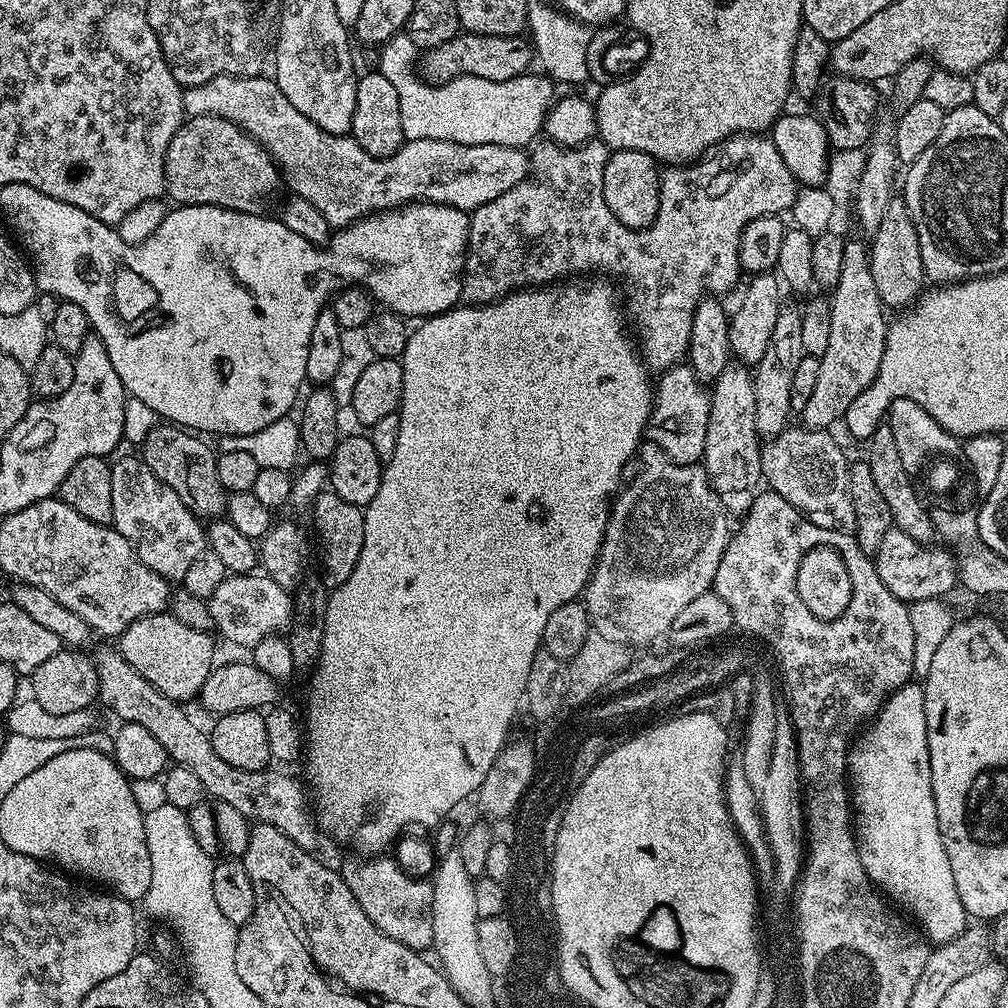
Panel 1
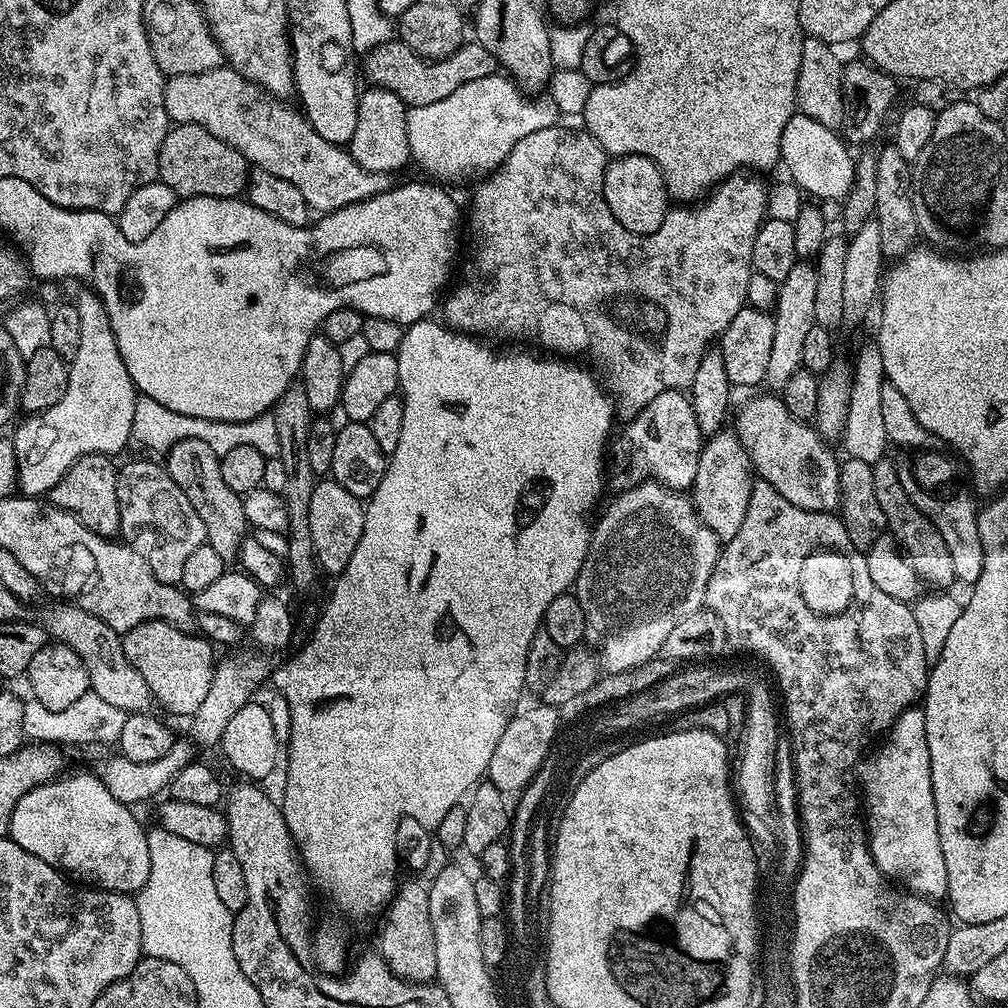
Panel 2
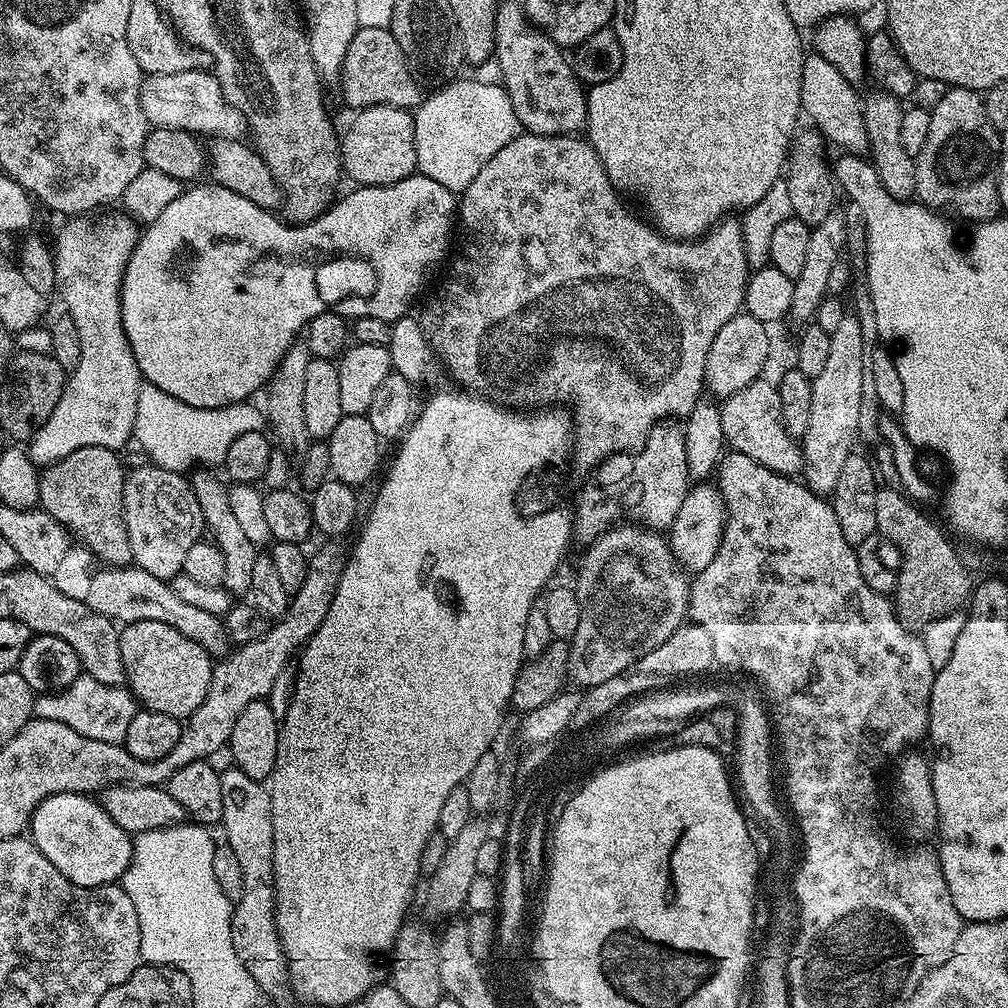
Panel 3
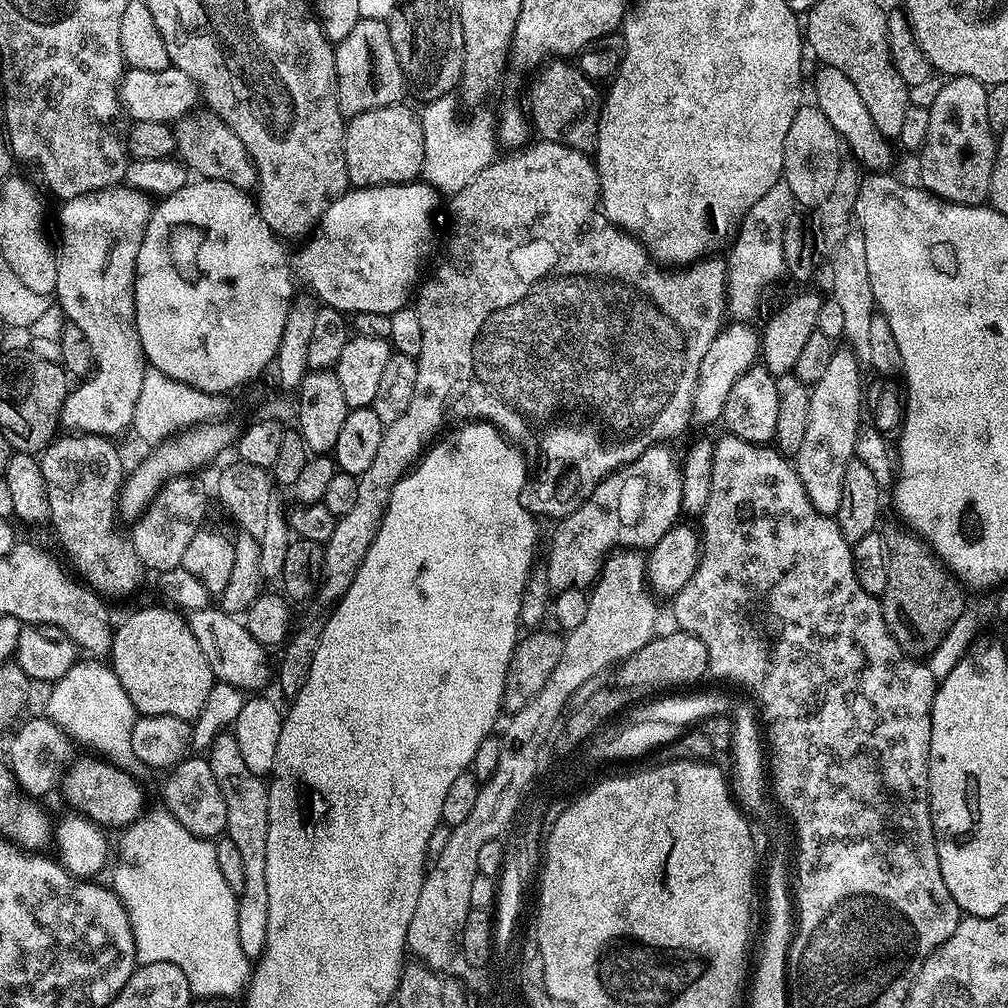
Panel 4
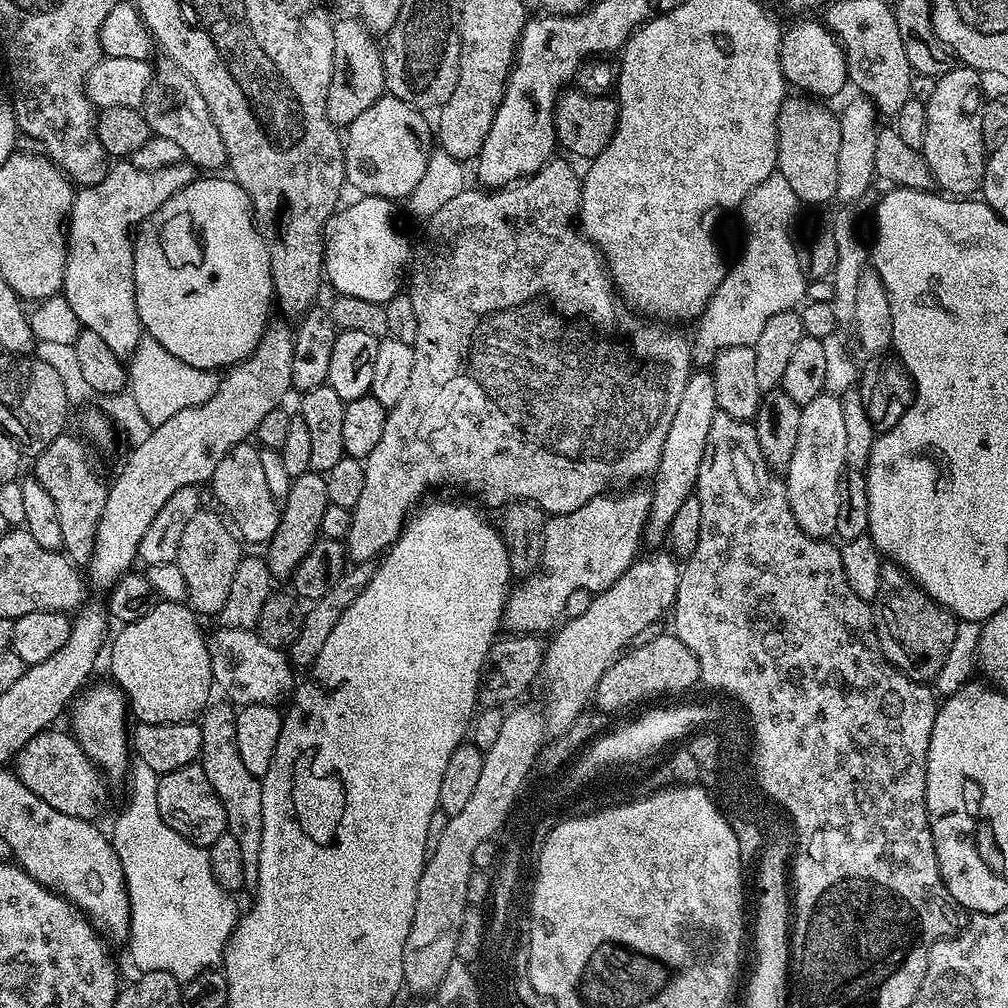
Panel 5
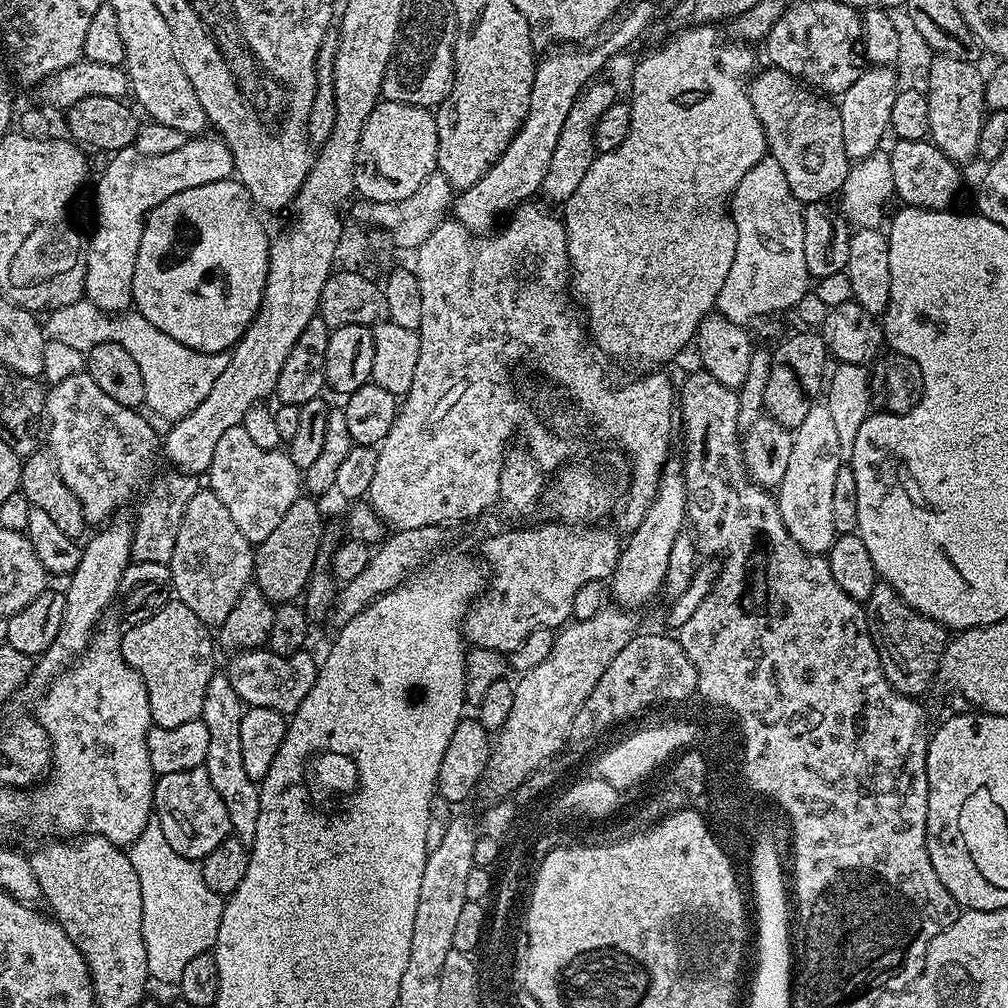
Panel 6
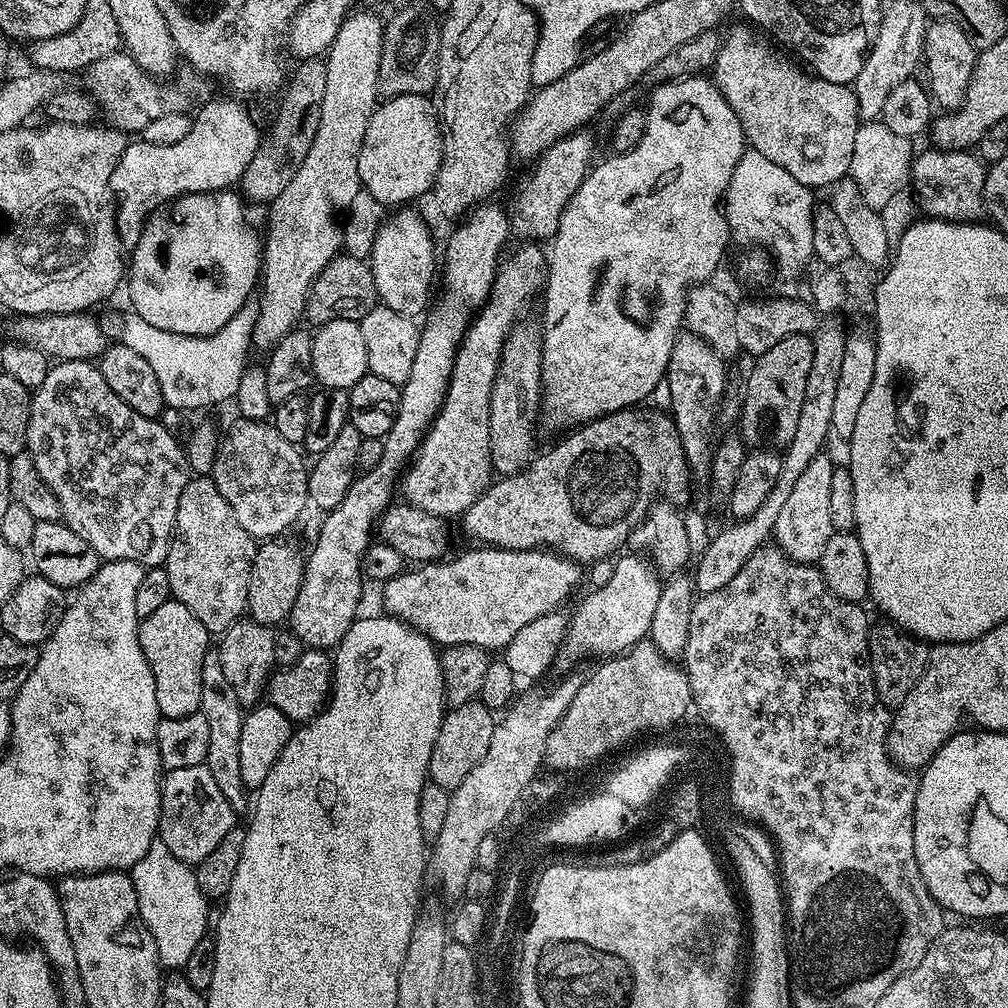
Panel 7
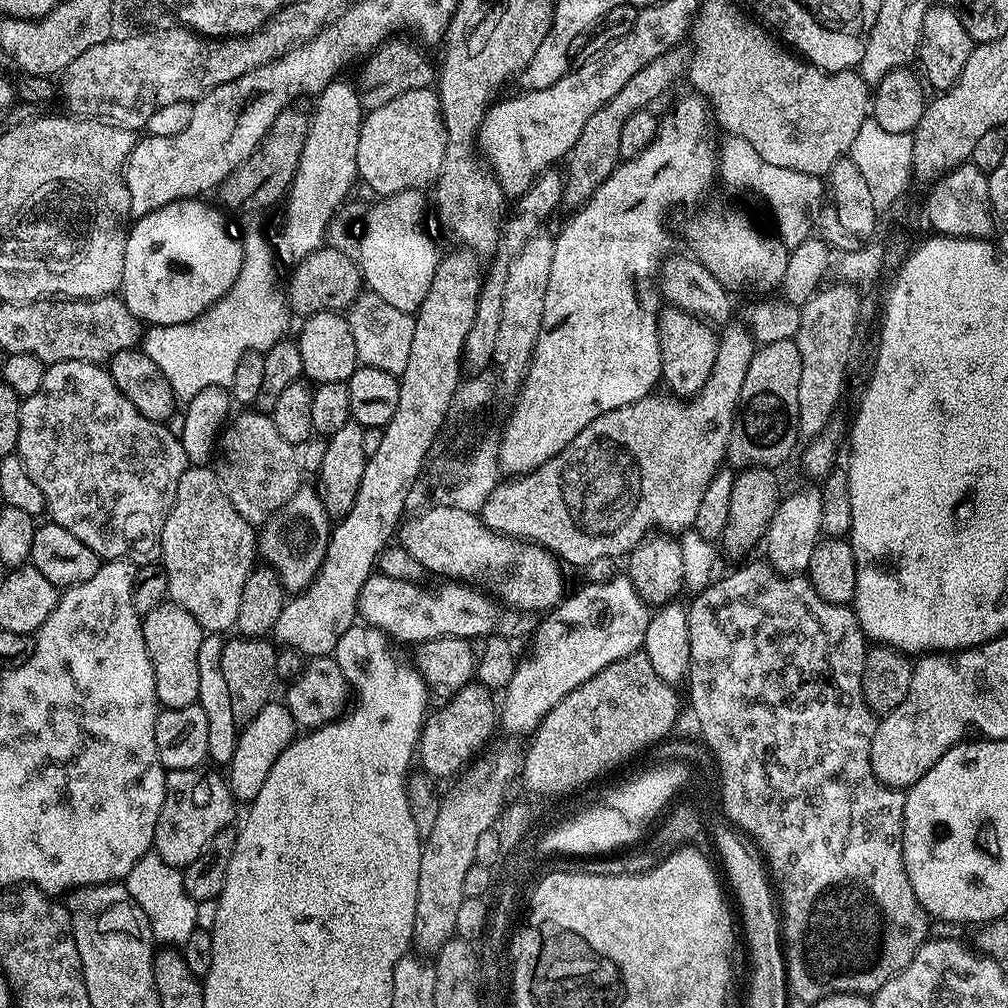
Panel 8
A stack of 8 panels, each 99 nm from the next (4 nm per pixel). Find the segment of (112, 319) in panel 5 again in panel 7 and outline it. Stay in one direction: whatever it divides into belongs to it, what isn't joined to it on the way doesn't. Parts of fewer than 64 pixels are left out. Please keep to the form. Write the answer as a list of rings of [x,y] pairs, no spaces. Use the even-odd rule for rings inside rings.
[[[213,98],[200,107],[192,116],[190,134],[186,134],[186,138],[181,138],[170,146],[154,146],[143,138],[137,139],[137,144],[136,141],[128,143],[122,158],[118,158],[118,166],[114,166],[114,174],[108,183],[116,209],[116,233],[119,234],[121,245],[125,249],[135,248],[140,237],[140,229],[155,208],[160,208],[186,194],[223,192],[239,185],[240,179],[244,177],[246,166],[260,149],[262,132],[256,129],[251,114],[240,105],[243,103],[239,99],[228,99],[232,100]]]

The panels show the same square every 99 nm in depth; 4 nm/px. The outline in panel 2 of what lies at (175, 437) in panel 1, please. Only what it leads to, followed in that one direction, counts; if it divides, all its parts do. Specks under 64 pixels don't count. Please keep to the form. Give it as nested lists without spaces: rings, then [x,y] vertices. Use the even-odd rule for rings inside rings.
[[[186,438],[182,442],[169,448],[166,453],[166,467],[170,478],[178,482],[178,490],[186,494],[190,506],[198,510],[202,518],[202,526],[206,526],[208,535],[207,543],[217,554],[222,554],[226,562],[232,562],[239,557],[240,544],[246,539],[246,533],[250,525],[244,513],[244,501],[241,493],[230,490],[226,481],[222,478],[222,466],[220,457],[206,446],[199,438]]]

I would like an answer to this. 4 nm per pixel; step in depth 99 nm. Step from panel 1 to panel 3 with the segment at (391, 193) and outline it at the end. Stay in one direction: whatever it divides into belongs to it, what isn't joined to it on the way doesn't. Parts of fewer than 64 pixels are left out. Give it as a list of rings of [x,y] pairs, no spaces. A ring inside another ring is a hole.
[[[195,68],[182,74],[147,77],[140,85],[140,105],[152,128],[186,130],[218,140],[239,140],[248,132],[246,118],[226,102],[222,86],[208,70]]]

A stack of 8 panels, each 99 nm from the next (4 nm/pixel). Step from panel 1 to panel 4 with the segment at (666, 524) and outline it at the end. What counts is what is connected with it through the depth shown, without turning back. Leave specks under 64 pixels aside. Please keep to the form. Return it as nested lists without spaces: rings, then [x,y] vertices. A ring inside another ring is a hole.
[[[639,551],[616,552],[605,561],[595,584],[591,585],[588,592],[586,619],[582,621],[582,626],[571,629],[564,636],[562,658],[558,658],[558,666],[554,666],[550,678],[546,678],[546,686],[542,686],[542,690],[538,690],[536,697],[522,706],[522,710],[511,713],[509,720],[512,721],[509,722],[508,729],[502,732],[498,766],[490,779],[480,785],[478,799],[482,802],[478,804],[478,810],[482,814],[482,820],[486,810],[498,814],[504,812],[502,816],[512,815],[521,788],[524,788],[532,774],[536,749],[541,740],[544,740],[565,696],[584,677],[596,672],[597,667],[605,664],[605,661],[632,652],[632,649],[639,648],[648,639],[653,627],[653,617],[658,612],[655,602],[657,603],[646,589],[646,560]]]

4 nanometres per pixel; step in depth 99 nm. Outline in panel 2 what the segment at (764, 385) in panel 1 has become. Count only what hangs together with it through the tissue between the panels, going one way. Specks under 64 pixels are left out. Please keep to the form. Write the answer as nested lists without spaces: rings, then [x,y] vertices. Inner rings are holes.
[[[797,262],[786,274],[784,280],[779,281],[776,289],[774,305],[774,343],[770,345],[770,363],[766,365],[766,384],[772,390],[783,390],[786,382],[790,382],[790,374],[794,374],[802,366],[802,345],[808,331],[816,325],[814,318],[814,294],[818,290],[818,278],[816,277],[817,265],[812,262]]]

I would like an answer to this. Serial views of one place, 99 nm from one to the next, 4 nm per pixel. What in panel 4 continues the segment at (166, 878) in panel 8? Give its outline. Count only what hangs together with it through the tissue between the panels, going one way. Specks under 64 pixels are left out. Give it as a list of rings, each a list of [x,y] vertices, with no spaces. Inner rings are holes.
[[[77,659],[76,664],[70,666],[70,670],[66,670],[66,674],[62,674],[62,678],[51,685],[46,716],[63,730],[69,741],[77,740],[82,747],[93,748],[97,757],[126,772],[135,773],[138,761],[130,746],[130,734],[138,713],[130,702],[130,694],[122,690],[118,674],[114,674],[112,667],[100,660],[103,659]],[[157,806],[145,811],[136,821],[129,824],[127,828],[119,833],[120,845],[114,848],[114,864],[116,860],[116,869],[112,872],[112,881],[110,887],[124,904],[124,909],[128,915],[128,921],[132,927],[132,937],[136,947],[136,959],[140,964],[149,964],[150,962],[174,962],[182,974],[186,974],[189,986],[192,987],[192,995],[196,998],[236,998],[245,991],[250,975],[250,957],[242,950],[242,942],[238,942],[238,910],[236,909],[237,893],[226,886],[226,878],[222,878],[222,870],[218,870],[218,854],[216,845],[211,839],[195,836],[172,817],[167,808]]]

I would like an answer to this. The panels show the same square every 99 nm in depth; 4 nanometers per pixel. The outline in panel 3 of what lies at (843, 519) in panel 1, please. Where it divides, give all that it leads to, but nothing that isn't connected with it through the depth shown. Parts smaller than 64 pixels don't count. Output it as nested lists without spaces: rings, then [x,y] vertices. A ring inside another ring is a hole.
[[[761,378],[750,382],[746,390],[738,390],[720,404],[720,413],[724,443],[731,451],[746,454],[746,458],[754,458],[754,462],[783,476],[796,478],[803,473],[804,453],[782,422],[780,390],[773,381],[771,384],[768,378]]]

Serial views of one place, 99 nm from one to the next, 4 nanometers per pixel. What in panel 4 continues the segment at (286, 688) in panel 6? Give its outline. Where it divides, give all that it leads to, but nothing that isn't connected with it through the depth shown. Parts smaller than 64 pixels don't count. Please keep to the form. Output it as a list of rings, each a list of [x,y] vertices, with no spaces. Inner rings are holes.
[[[207,606],[189,611],[186,619],[194,638],[198,638],[198,646],[202,646],[202,654],[206,654],[206,662],[210,662],[213,677],[219,683],[229,684],[237,690],[264,690],[268,680],[270,684],[269,653],[264,645],[259,644],[247,632],[233,613],[226,612],[219,606]]]

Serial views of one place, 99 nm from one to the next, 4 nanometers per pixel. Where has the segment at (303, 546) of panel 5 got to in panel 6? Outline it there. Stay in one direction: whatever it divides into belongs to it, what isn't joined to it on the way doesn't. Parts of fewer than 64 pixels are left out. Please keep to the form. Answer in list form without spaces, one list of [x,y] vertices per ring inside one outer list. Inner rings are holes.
[[[312,498],[296,500],[294,506],[286,510],[278,527],[261,544],[255,545],[254,584],[274,606],[299,601],[305,595],[308,581],[317,567],[320,543],[324,540],[324,516],[315,503],[319,504]]]

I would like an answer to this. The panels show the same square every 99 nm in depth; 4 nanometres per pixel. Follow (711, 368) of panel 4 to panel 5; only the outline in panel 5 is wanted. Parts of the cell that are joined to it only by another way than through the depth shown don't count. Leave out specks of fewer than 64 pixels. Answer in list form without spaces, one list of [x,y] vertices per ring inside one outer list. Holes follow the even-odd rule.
[[[693,371],[686,382],[686,390],[682,390],[678,410],[670,421],[666,442],[662,442],[662,458],[658,458],[658,466],[651,481],[653,484],[650,484],[652,510],[648,514],[648,525],[644,528],[645,545],[660,546],[665,543],[668,524],[674,522],[674,514],[682,507],[682,502],[695,493],[702,454],[706,454],[706,434],[710,434],[710,422],[714,422],[717,411],[716,386],[711,371]]]

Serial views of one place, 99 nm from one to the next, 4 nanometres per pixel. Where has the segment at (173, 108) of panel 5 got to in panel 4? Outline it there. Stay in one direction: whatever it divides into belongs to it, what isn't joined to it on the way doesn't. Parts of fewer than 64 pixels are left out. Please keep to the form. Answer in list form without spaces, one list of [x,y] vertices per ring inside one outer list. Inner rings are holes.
[[[193,111],[175,121],[174,131],[179,159],[197,177],[230,182],[230,186],[245,190],[256,184],[256,168],[246,154],[246,146],[242,146],[242,142],[238,142],[238,134],[234,134],[234,130],[230,130],[230,126],[226,126],[226,122],[222,122],[212,112]]]

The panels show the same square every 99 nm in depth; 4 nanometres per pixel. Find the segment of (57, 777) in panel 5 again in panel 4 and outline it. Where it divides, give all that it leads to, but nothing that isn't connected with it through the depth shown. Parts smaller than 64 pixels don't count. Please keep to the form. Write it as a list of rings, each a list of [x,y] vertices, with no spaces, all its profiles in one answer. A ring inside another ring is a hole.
[[[103,758],[91,759],[76,760],[72,764],[72,769],[68,768],[63,773],[64,800],[72,807],[69,809],[75,810],[93,824],[99,824],[105,830],[123,830],[142,814],[140,806],[144,796],[135,780],[137,777]]]

